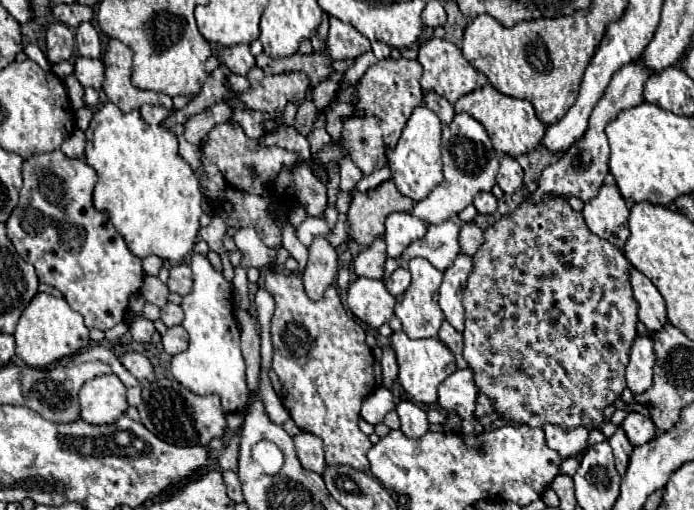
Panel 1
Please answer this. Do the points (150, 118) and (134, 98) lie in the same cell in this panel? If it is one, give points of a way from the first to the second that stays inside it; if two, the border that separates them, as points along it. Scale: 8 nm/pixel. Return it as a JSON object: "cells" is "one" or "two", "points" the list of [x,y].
{"cells":"two","points":[[140,109],[141,106],[144,105],[159,105],[165,106],[165,108],[168,109],[174,108]]}

